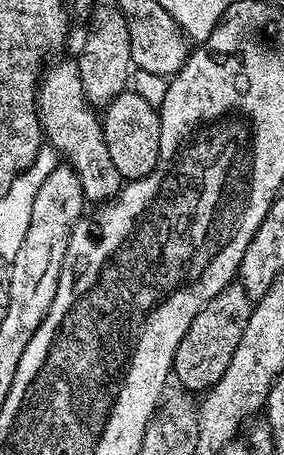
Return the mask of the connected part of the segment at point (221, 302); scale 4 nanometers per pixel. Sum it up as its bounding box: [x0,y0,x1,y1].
[172,282,252,394]

